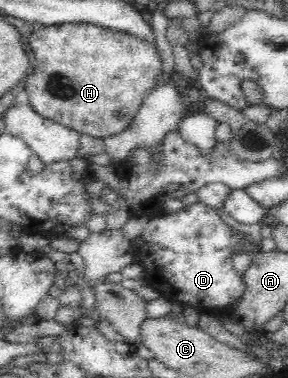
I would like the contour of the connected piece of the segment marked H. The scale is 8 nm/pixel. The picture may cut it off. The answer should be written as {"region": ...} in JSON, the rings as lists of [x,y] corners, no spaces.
{"region":[[[90,22],[44,26],[30,36],[30,48],[34,51],[34,68],[32,74],[25,76],[24,84],[20,84],[28,92],[29,104],[40,116],[94,138],[102,139],[126,129],[144,98],[158,83],[158,76],[163,74],[160,54],[151,42],[129,32],[112,32]]]}

